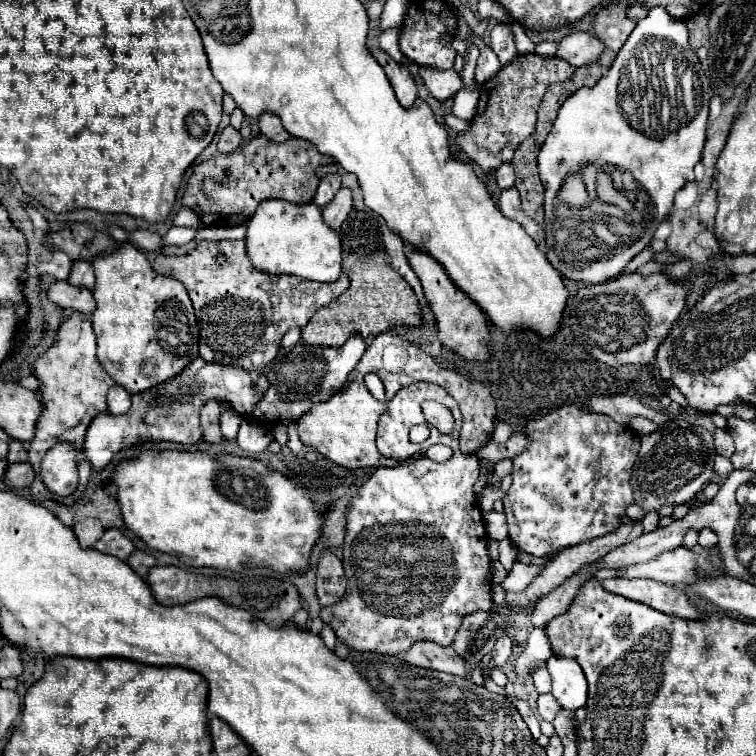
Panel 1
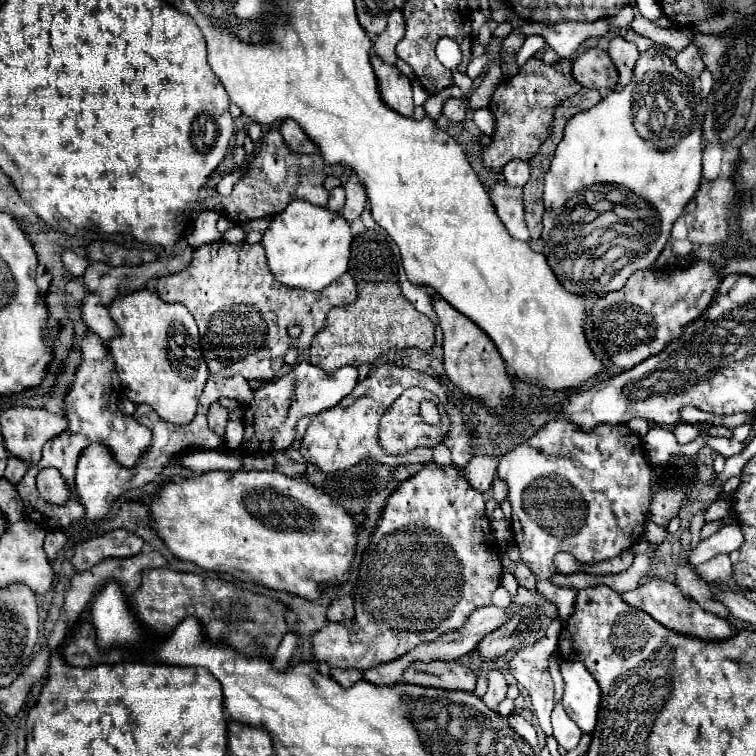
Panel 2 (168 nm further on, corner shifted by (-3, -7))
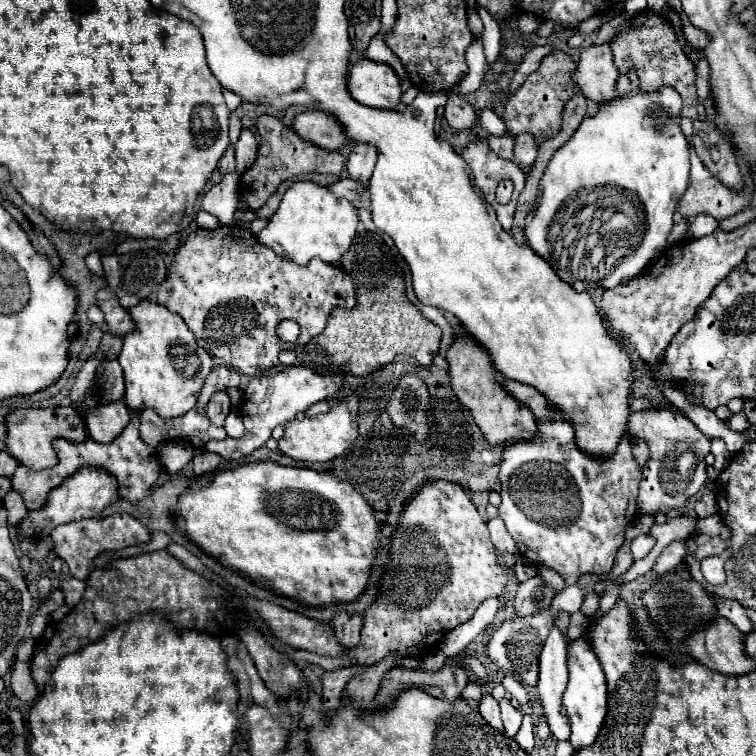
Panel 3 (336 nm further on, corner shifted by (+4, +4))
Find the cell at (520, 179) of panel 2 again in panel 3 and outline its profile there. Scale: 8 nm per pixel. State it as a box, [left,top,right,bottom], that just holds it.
[514,133,538,165]

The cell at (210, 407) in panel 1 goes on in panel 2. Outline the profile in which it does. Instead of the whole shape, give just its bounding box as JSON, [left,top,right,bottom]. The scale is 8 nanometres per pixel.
[207,402,227,436]

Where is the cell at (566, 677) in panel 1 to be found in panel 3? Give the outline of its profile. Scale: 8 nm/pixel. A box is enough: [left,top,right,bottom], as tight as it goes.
[562,639,608,749]

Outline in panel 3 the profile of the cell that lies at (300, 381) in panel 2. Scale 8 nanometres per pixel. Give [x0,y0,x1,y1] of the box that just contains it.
[206,367,342,461]

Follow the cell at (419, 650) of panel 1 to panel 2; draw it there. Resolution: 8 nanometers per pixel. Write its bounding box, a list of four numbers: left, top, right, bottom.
[403,660,475,690]

